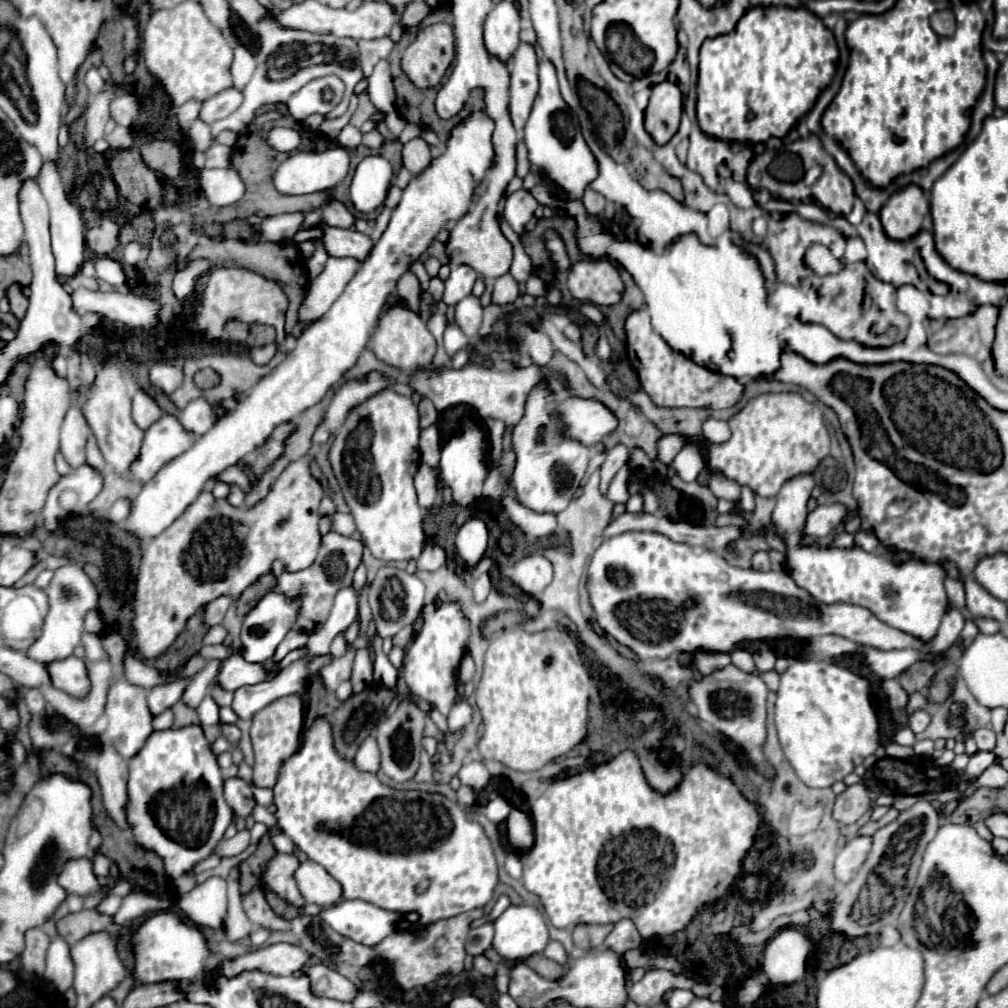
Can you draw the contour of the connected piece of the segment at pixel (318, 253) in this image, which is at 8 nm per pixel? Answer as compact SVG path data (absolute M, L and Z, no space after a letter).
M317 248L317 250L315 250L315 256L311 256L311 258L307 260L307 270L309 270L309 278L311 278L311 280L315 280L315 278L323 272L327 258L329 258L327 252L323 252L323 248Z

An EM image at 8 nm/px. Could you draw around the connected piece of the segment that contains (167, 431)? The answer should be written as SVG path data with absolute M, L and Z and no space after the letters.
M163 414L143 438L139 458L131 464L129 474L137 482L149 482L167 462L189 450L193 434L185 432L175 416Z

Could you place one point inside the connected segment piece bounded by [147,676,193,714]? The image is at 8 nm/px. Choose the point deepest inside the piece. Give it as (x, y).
(164, 696)

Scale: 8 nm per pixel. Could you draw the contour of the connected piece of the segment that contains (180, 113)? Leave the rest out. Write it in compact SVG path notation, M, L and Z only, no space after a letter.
M191 100L191 102L183 104L181 108L171 110L171 112L169 112L169 116L171 116L171 114L177 114L179 124L181 124L181 132L187 132L187 130L191 128L191 124L199 118L199 110L201 110L201 102Z

